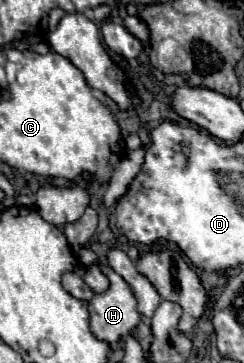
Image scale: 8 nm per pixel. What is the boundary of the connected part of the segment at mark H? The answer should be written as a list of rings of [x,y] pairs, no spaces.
[[[102,264],[102,272],[108,276],[110,288],[90,300],[90,328],[100,340],[116,344],[118,338],[138,328],[140,312],[130,284],[108,264]]]

